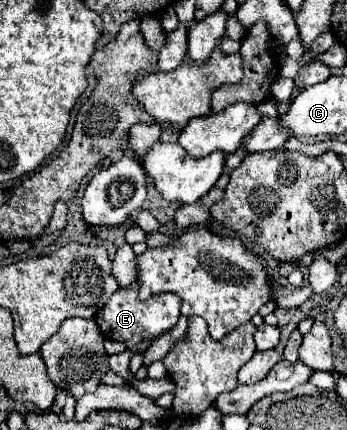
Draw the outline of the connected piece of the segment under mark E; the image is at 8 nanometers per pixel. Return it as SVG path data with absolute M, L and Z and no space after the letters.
M131 283L129 287L121 287L117 289L111 299L107 301L107 305L103 309L97 311L95 321L101 329L101 333L105 335L105 339L111 341L125 341L129 345L129 349L135 349L143 339L155 339L157 335L169 331L177 319L179 319L179 307L181 307L181 297L173 295L173 293L159 293L159 295L151 295L147 301L141 301L137 297L139 293L139 283Z

